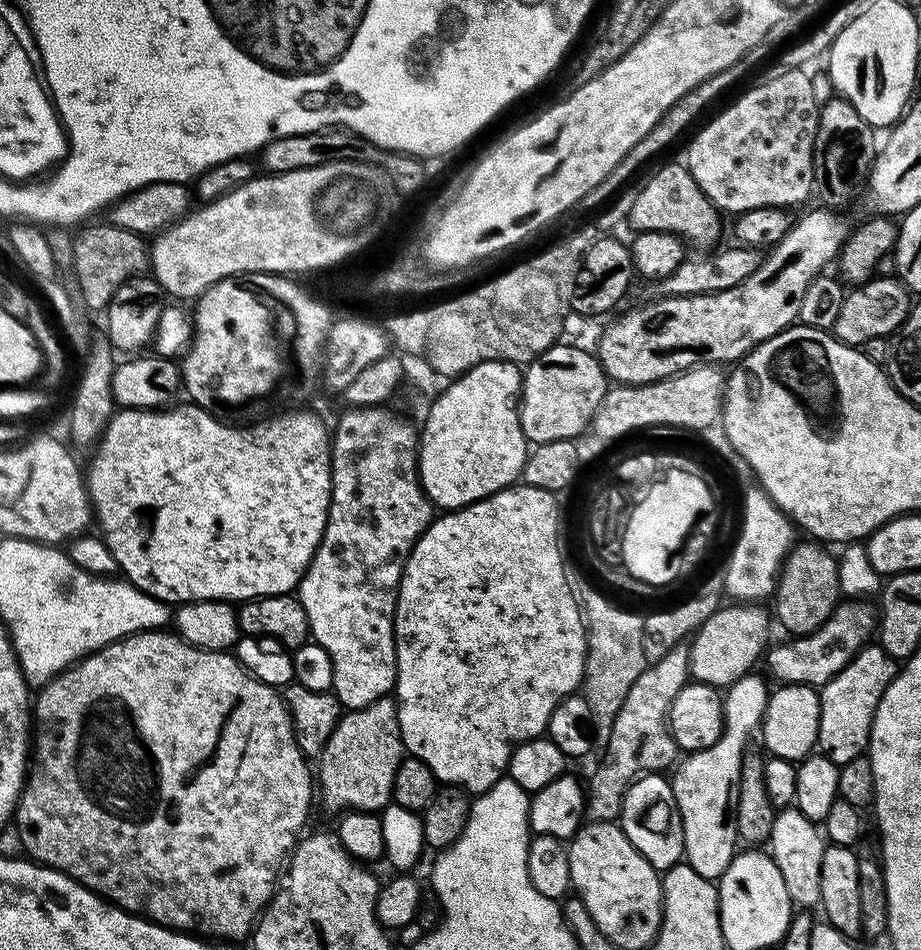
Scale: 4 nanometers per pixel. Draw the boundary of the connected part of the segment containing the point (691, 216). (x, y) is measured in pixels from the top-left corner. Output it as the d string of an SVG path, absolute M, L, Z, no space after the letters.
M678 162L658 169L645 184L639 185L638 198L630 206L626 224L636 232L672 232L689 245L697 244L700 250L708 250L720 236L720 217L709 195L699 188L685 165Z

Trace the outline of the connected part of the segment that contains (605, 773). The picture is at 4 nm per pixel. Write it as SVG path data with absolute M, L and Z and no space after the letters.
M679 646L656 664L647 665L638 682L630 686L630 694L626 694L626 702L622 702L618 718L614 718L608 743L603 745L604 757L592 776L592 788L590 784L586 792L586 812L593 821L619 821L624 792L633 780L639 776L663 773L668 770L664 768L671 769L677 763L678 749L668 729L668 711L674 702L674 694L678 694L689 680L688 648Z

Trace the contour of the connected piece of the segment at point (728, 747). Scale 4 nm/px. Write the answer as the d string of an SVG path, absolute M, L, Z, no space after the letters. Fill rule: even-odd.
M748 683L729 684L723 693L722 738L718 738L718 742L706 750L685 755L675 769L676 776L671 777L675 802L682 814L684 860L694 870L698 870L702 878L713 882L719 881L736 853L736 810L742 758L749 747L748 739L751 738L752 731L761 727L770 695L770 688L766 685Z

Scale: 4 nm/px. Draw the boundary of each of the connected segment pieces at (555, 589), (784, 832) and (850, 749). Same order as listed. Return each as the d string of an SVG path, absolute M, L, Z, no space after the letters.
M520 482L503 488L500 492L467 504L459 510L448 510L437 515L431 526L420 536L400 579L400 593L396 599L396 687L394 699L398 726L404 739L404 747L409 757L416 757L425 763L441 785L463 788L469 794L479 794L490 790L505 775L508 759L519 744L535 740L545 735L562 750L565 758L584 756L596 744L596 727L590 714L590 702L583 694L568 696L581 687L584 679L584 659L588 653L586 621L582 609L568 585L568 573L564 556L560 553L560 508L553 493L532 488Z
M794 806L777 811L774 818L774 830L770 830L766 848L774 866L778 866L778 871L782 873L782 882L786 882L786 894L797 909L812 910L820 904L822 854L825 847L826 840L817 821L806 818L806 814L802 814Z
M869 643L830 682L819 689L820 717L818 718L818 738L816 748L819 755L830 758L837 766L846 762L854 762L854 758L865 755L868 742L872 738L874 714L878 710L878 702L882 702L882 694L894 682L898 671L898 662L879 643Z

